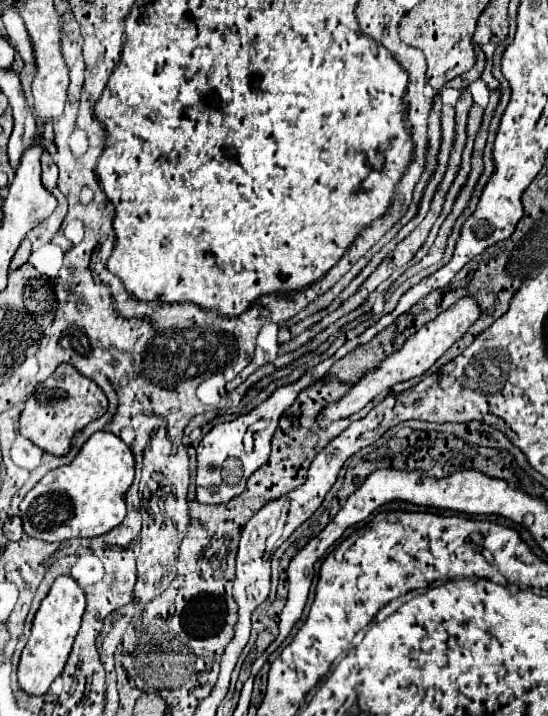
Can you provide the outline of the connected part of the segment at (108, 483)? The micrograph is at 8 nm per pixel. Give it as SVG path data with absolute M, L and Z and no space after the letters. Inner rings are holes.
M94 432L90 440L80 448L78 456L68 464L56 470L50 470L20 502L20 518L24 524L24 532L32 538L46 542L64 542L70 538L92 538L102 536L116 528L126 516L124 494L134 480L134 456L130 446L126 446L112 432Z

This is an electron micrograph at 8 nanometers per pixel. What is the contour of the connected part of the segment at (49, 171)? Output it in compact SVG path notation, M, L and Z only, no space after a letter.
M44 152L44 156L42 156L42 184L46 190L54 190L56 180L58 180L58 166L54 164L52 156L48 152Z

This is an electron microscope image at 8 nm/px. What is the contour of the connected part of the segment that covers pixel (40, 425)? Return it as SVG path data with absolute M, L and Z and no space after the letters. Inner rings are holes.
M60 364L54 374L40 382L34 394L26 400L26 406L20 414L20 428L18 432L32 440L38 448L48 454L64 456L70 450L70 440L74 432L88 426L92 420L100 418L108 408L108 400L104 392L86 376L82 376L74 366Z

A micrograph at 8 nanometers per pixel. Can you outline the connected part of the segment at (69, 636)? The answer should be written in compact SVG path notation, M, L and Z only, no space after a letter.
M70 576L56 578L56 582L52 584L50 592L42 600L42 604L34 616L32 634L28 638L28 644L22 650L20 672L18 672L20 690L24 690L30 696L42 696L48 692L50 684L64 670L64 664L72 650L74 636L80 628L84 608L86 608L86 596L84 596L84 590L78 586L78 582L72 580Z

